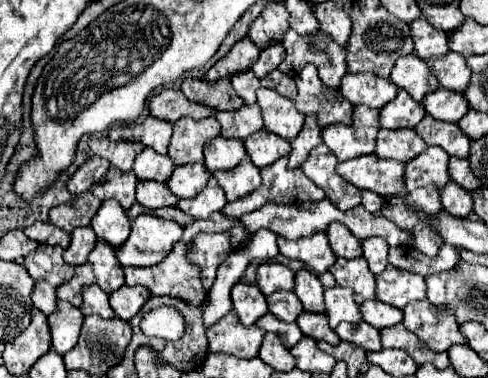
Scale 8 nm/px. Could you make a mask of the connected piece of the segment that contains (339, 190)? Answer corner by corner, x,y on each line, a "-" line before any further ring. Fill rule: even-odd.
319,144
317,148
313,148
301,170
327,194
329,200
333,200
333,204
339,210
349,210
353,206
359,206
361,190
357,190
353,184
343,180
335,172
335,166
337,166
337,158
333,156
333,152
325,144

